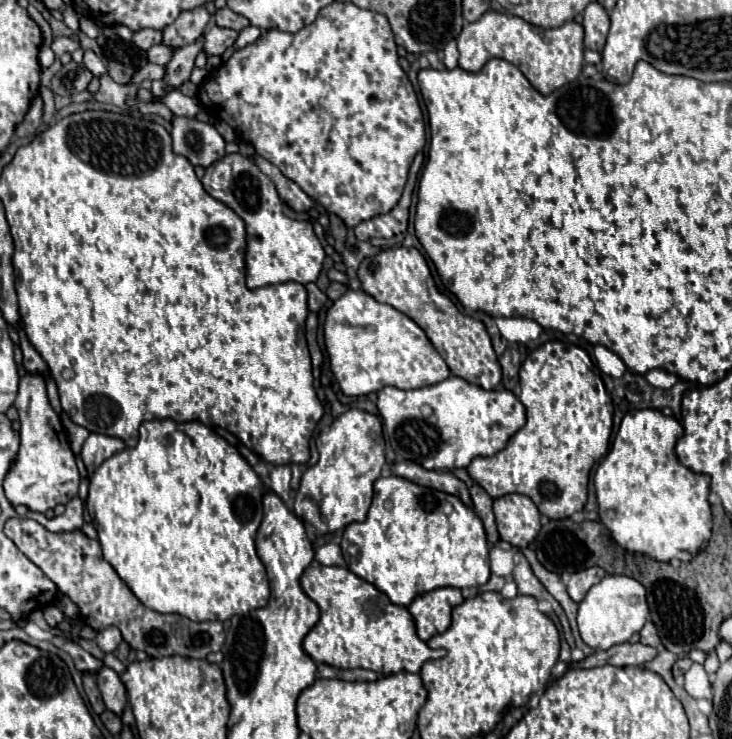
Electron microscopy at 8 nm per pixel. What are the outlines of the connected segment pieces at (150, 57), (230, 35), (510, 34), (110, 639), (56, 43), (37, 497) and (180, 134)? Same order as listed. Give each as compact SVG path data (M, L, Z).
M155 45L151 49L147 49L147 61L149 63L159 63L159 65L165 65L173 55L173 49L171 47L165 47L165 45Z
M211 25L203 37L203 51L207 55L221 55L225 49L229 49L235 39L237 39L237 31L233 29L223 29L217 25Z
M493 9L487 11L479 21L463 27L459 33L459 67L477 73L489 59L499 57L519 67L529 83L543 95L567 85L581 73L583 51L583 25L575 21L567 21L557 29L543 29L527 23L521 17Z
M107 627L107 629L97 633L95 641L105 653L111 653L111 651L117 649L117 645L123 641L123 637L121 637L121 631L117 627Z
M55 37L50 46L55 53L56 57L59 58L63 53L72 53L80 47L79 42L74 41L70 37Z
M25 373L19 381L19 391L15 399L15 409L21 421L21 449L13 469L5 477L5 495L17 505L27 505L31 511L45 513L57 503L69 503L77 497L79 489L79 469L75 465L75 455L71 451L65 427L59 415L53 411L47 399L45 377L37 373Z
M193 117L171 119L173 153L187 157L193 165L209 167L225 155L225 139L209 123L197 121Z

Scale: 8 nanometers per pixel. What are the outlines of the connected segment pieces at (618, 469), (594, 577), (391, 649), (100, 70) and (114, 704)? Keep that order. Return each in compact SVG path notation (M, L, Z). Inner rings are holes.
M659 409L631 411L631 413L627 413L627 415L623 417L623 421L621 421L621 425L619 425L619 431L617 431L613 443L611 443L609 453L605 455L605 459L599 463L599 467L597 467L597 471L595 471L593 483L595 483L595 493L597 493L597 503L599 503L601 521L603 521L603 523L607 525L607 529L611 531L613 539L615 539L621 547L625 547L629 553L645 553L647 557L651 557L651 559L655 559L655 561L689 561L689 559L693 559L699 551L703 551L703 549L707 547L709 539L711 539L711 525L713 525L713 521L711 521L711 509L709 509L709 499L707 499L707 497L709 497L709 491L711 491L711 489L709 489L709 475L695 473L695 471L691 471L689 467L681 465L681 461L679 461L677 455L675 455L675 441L681 437L681 433L683 433L683 425L681 425L673 415L663 415ZM605 509L611 509L611 511L615 513L615 517L613 517L613 519L605 519Z
M589 567L589 569L571 573L569 583L567 583L567 591L569 591L571 599L579 603L585 597L585 593L591 589L591 585L599 583L603 577L605 577L605 571L601 567Z
M313 563L303 571L301 587L321 609L321 617L317 625L303 639L303 649L307 651L307 655L311 655L319 663L327 663L337 669L361 667L361 669L371 669L371 671L389 675L389 673L399 673L399 671L419 673L425 661L445 655L443 649L431 649L425 641L417 637L415 621L407 607L393 605L385 597L385 593L381 593L367 581L359 579L357 575L353 575L347 567L325 567L325 565Z
M85 51L85 55L83 55L83 65L95 75L95 77L101 77L103 73L107 73L107 69L105 69L105 65L101 63L101 59L93 53L93 51Z
M103 665L97 671L95 677L97 677L97 685L99 685L101 697L105 701L105 707L111 709L113 713L121 715L123 709L125 709L125 705L127 705L127 695L125 695L125 687L123 687L119 675L113 669L109 669L109 667Z

